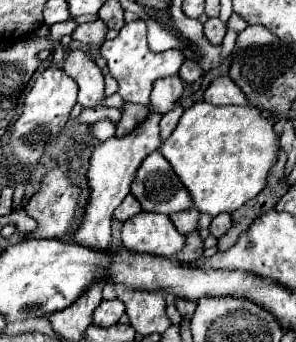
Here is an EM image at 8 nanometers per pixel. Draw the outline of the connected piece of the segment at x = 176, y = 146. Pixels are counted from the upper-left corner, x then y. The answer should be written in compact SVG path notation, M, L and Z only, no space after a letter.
M195 102L187 108L175 128L175 132L165 140L159 152L173 166L175 174L181 178L185 188L189 190L195 208L199 212L207 212L217 216L221 212L235 212L247 200L255 198L263 186L267 186L267 174L275 164L275 156L279 156L279 134L273 128L273 122L265 118L265 114L255 106L213 106L209 102Z

